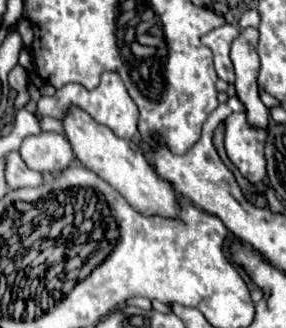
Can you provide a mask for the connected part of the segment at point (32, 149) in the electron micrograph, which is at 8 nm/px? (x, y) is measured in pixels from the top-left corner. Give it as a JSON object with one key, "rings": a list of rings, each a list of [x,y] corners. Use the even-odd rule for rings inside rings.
{"rings":[[[40,132],[24,138],[20,156],[36,172],[62,172],[76,158],[68,140],[56,132]]]}

